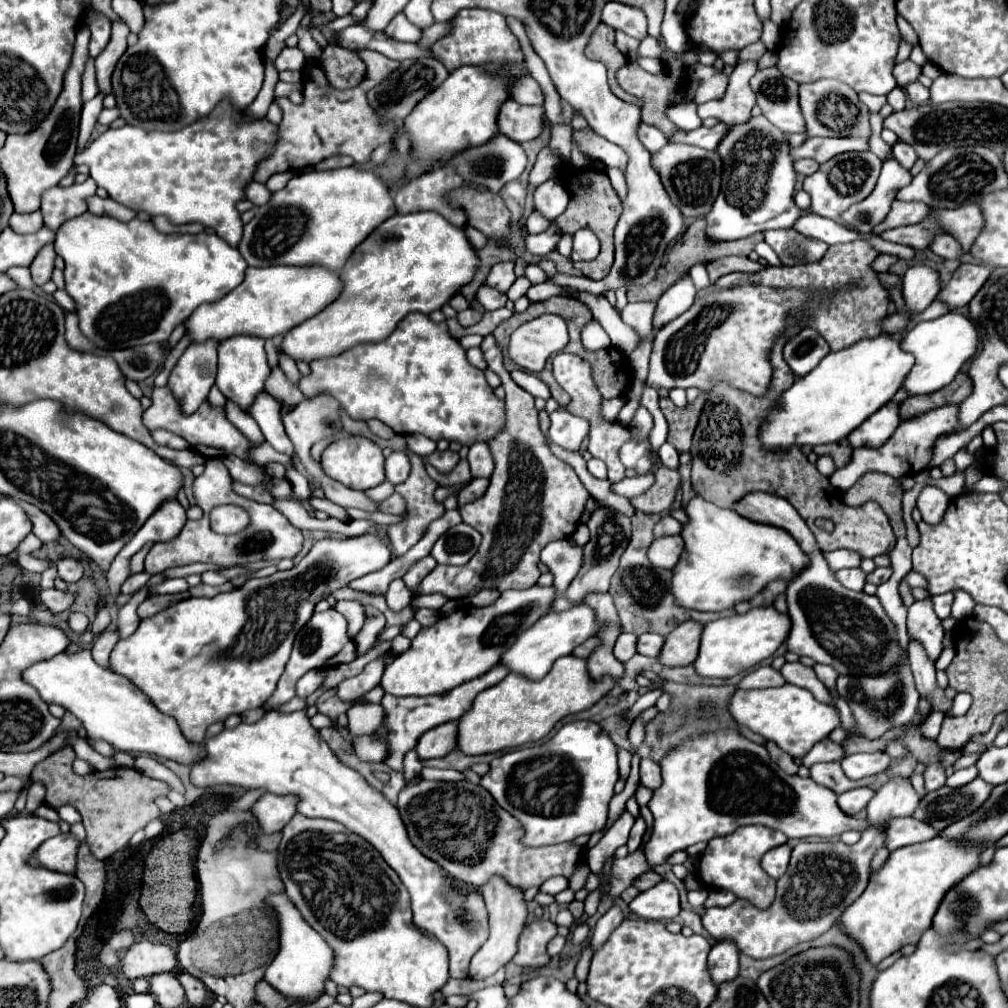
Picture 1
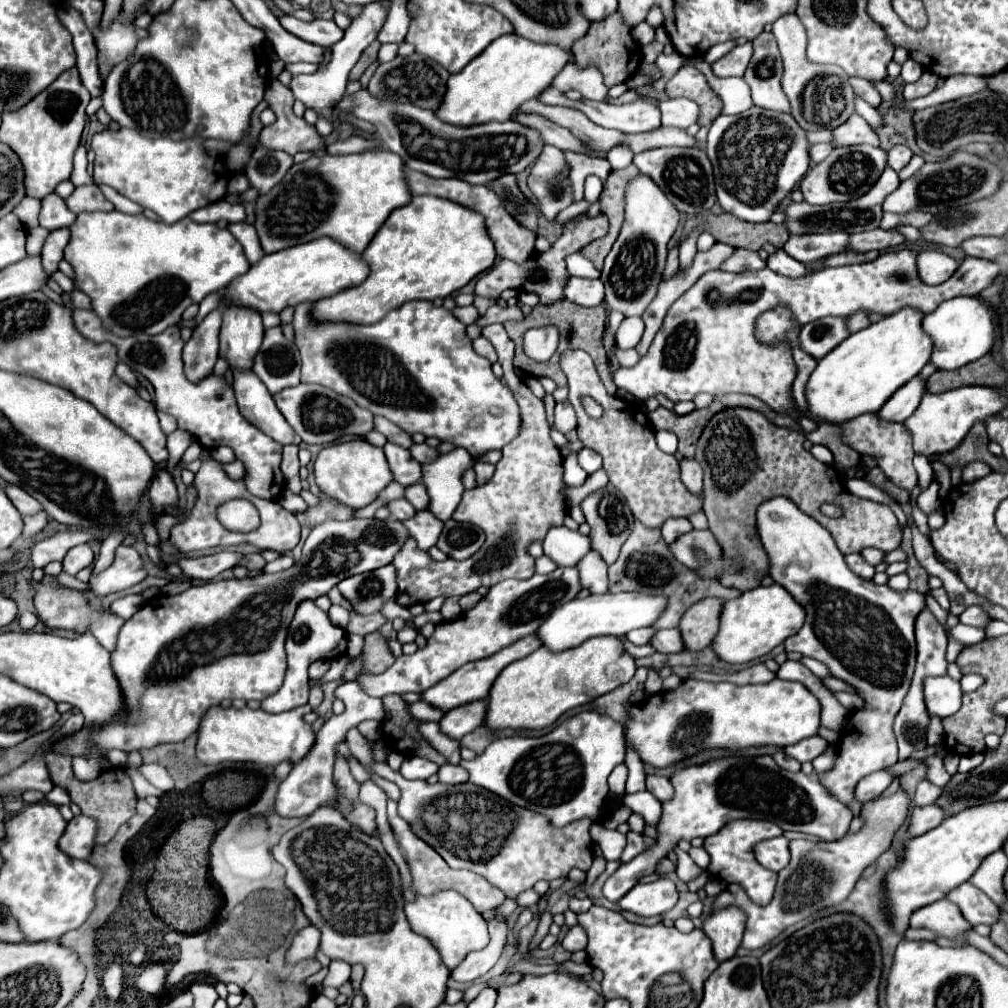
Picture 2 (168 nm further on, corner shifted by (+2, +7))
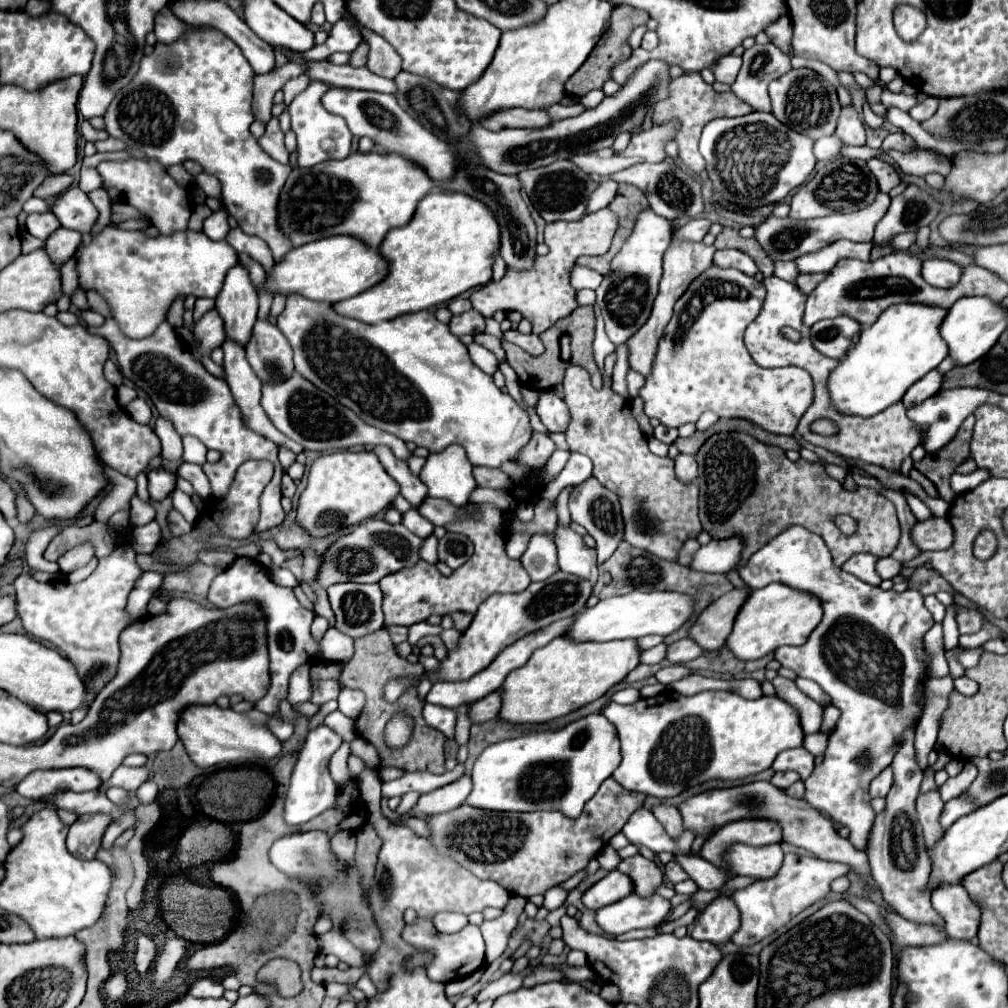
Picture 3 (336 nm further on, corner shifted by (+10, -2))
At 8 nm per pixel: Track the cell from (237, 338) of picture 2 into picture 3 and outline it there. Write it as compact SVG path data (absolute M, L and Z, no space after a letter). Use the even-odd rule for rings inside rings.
M241 262L227 272L223 290L217 296L217 310L225 320L227 338L245 346L257 320L257 290Z

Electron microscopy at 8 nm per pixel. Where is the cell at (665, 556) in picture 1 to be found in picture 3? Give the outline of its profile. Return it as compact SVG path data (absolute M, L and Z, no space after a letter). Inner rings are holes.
M731 536L725 540L711 540L707 546L701 546L693 556L691 568L699 572L729 572L733 570L743 552L745 540L741 536Z

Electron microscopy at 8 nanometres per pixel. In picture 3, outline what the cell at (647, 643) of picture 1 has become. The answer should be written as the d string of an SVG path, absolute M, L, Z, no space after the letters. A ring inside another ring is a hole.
M685 638L685 640L679 640L669 646L667 660L671 664L681 664L681 662L691 662L691 660L699 658L701 654L703 654L701 646L697 646L697 642L693 638Z

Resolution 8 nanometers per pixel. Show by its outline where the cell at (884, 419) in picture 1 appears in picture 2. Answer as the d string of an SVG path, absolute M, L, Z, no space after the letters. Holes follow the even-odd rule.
M913 377L909 383L899 387L887 399L881 411L877 411L877 417L891 423L903 423L917 409L923 395L925 395L925 381L919 377Z

